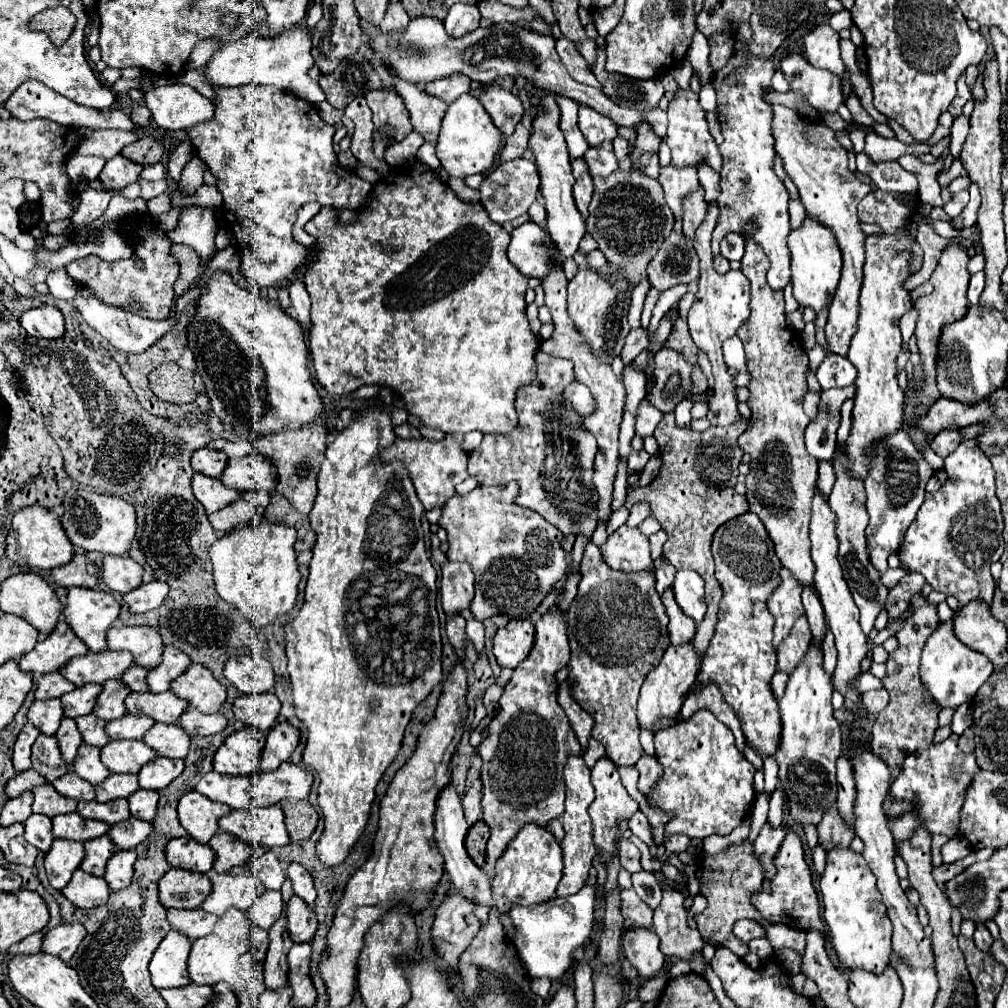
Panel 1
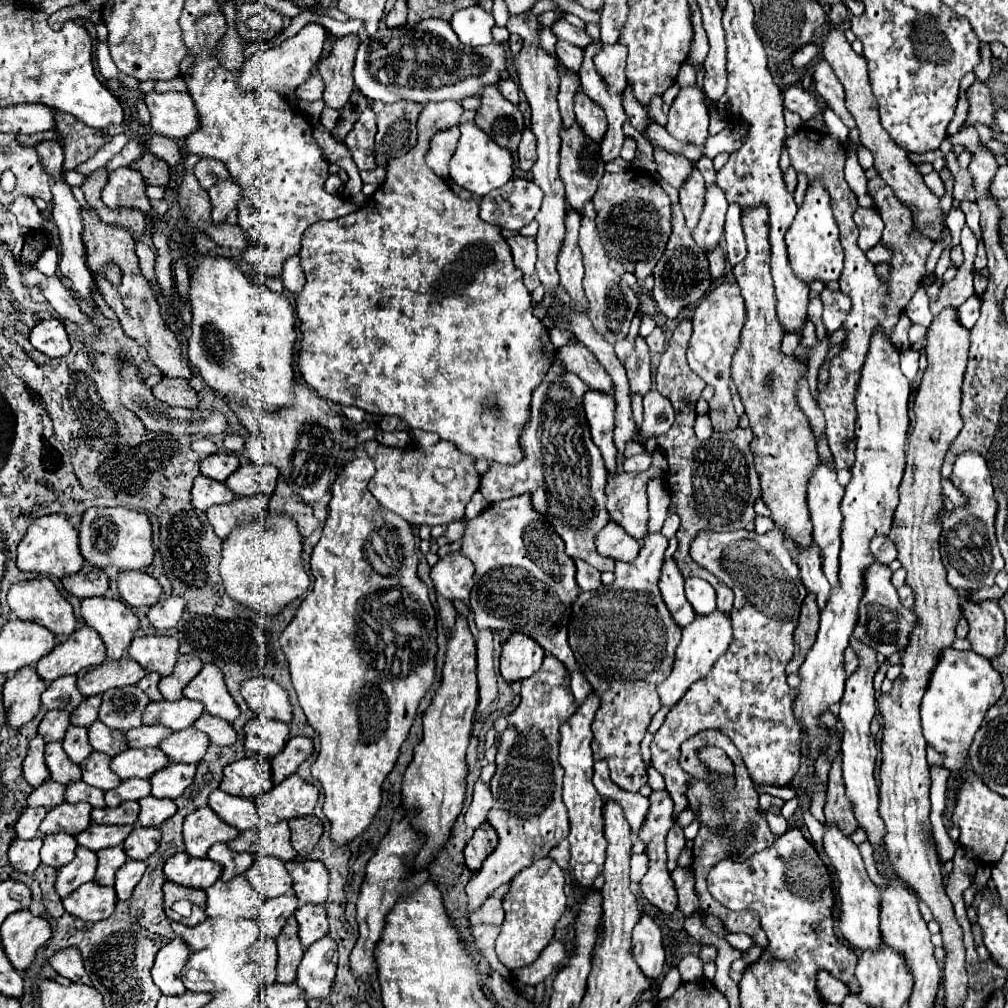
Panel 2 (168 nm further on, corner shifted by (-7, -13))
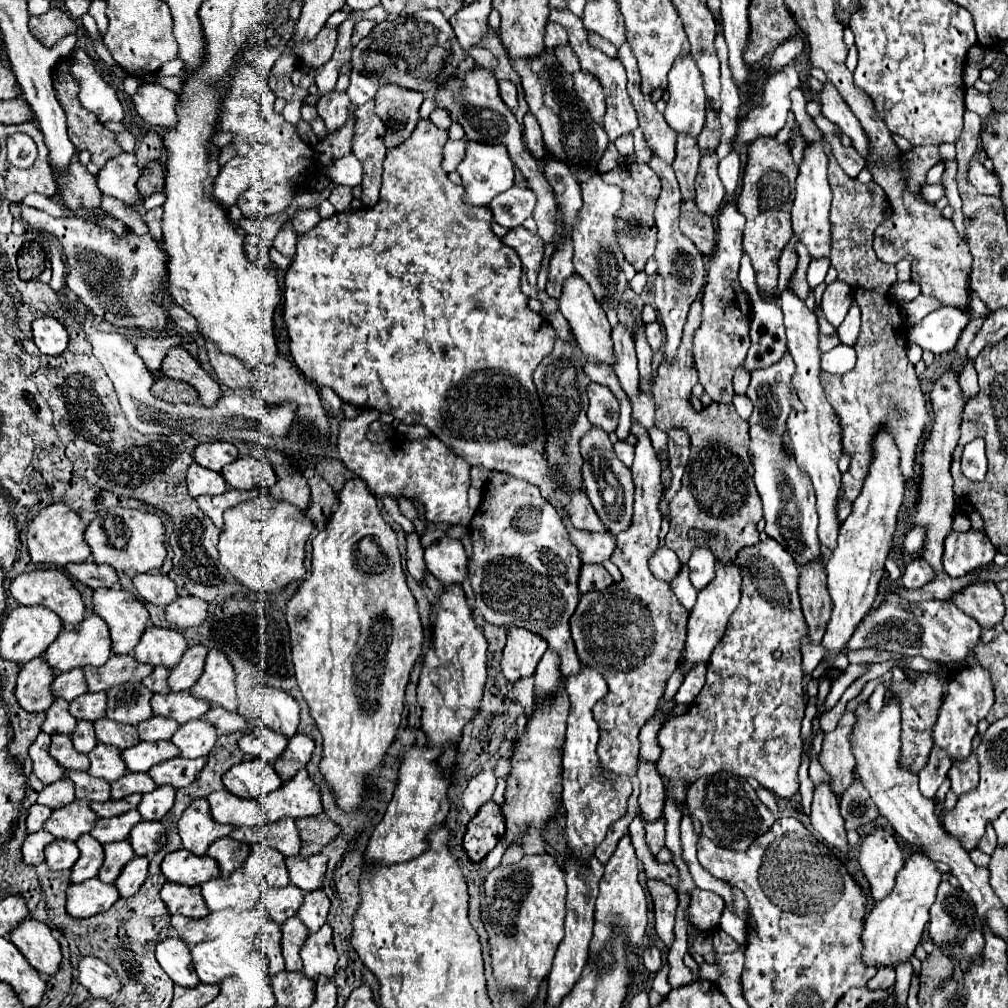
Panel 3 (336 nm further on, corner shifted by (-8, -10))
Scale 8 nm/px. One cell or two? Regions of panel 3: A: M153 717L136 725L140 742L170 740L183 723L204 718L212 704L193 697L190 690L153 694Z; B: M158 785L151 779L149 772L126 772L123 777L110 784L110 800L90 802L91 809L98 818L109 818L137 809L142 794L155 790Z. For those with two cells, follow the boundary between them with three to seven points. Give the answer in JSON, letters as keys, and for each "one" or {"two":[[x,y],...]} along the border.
{"A":{"two":[[153,714],[157,714],[160,717],[173,718],[180,725]]},"B":{"two":[[141,794],[139,792],[132,792],[122,798],[110,800]]}}

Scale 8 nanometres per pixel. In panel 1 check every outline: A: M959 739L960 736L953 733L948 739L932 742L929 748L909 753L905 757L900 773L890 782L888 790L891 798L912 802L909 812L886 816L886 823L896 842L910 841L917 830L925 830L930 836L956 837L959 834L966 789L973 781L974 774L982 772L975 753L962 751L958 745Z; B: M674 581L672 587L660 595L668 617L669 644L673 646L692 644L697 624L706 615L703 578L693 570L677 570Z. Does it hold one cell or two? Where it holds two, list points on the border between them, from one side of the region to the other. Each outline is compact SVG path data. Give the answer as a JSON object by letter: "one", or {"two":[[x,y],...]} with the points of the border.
{"A":"one","B":{"two":[[671,587],[676,604],[696,624]]}}

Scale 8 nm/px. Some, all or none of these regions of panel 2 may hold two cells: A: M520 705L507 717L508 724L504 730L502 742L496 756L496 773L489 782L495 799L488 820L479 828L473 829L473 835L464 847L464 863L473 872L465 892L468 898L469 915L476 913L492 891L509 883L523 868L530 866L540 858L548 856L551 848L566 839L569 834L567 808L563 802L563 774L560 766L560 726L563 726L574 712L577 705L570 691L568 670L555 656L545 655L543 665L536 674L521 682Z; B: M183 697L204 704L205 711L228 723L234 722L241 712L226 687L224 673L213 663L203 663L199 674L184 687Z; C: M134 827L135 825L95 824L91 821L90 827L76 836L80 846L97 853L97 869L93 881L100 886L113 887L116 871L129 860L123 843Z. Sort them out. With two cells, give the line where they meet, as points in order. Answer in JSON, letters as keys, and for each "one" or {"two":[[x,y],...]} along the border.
{"A":{"two":[[487,820],[492,826],[498,841],[495,848],[483,860],[481,866],[473,873]]},"B":"one","C":{"two":[[122,845],[104,847],[96,852]]}}

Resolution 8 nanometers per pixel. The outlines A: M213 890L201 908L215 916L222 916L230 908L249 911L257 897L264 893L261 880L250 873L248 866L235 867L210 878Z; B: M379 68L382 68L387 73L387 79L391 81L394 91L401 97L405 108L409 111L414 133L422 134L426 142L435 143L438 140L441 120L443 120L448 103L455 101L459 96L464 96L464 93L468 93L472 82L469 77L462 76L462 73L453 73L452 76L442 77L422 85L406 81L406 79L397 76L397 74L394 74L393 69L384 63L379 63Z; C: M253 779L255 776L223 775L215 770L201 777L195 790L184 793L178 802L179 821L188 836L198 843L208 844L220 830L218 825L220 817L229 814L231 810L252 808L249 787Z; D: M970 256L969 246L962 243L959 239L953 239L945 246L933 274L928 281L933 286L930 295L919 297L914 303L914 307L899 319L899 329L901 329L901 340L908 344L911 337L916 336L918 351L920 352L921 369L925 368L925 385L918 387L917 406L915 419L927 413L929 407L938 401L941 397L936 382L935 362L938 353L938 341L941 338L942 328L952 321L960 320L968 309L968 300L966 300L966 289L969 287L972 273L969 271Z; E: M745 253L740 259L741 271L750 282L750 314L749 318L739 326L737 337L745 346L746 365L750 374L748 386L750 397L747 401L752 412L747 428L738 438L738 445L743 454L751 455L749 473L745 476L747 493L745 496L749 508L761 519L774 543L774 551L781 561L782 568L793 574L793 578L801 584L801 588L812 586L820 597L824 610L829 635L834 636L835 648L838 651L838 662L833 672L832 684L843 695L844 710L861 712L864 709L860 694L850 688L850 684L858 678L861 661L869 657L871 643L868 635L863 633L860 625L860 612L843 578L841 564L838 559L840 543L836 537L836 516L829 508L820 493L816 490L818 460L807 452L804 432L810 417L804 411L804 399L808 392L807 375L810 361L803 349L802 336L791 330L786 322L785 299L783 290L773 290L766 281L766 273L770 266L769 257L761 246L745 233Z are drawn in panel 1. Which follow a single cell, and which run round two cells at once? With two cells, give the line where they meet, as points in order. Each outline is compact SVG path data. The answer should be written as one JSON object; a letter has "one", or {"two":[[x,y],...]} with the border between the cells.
{"A":"one","B":{"two":[[423,85],[422,88],[426,92],[438,96],[447,103]]},"C":{"two":[[195,790],[211,800],[226,804],[231,809]]},"D":{"two":[[914,307],[918,314],[914,334]]},"E":{"two":[[817,491],[812,498],[808,531],[810,540],[809,555],[814,567],[813,586]]}}

